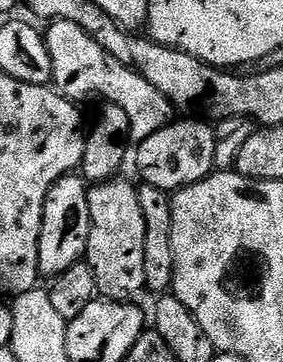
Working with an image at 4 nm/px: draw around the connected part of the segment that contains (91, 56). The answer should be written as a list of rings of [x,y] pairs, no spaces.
[[[51,21],[45,26],[44,38],[48,47],[48,55],[52,55],[53,88],[69,101],[83,103],[90,93],[102,97],[103,102],[120,107],[124,115],[128,115],[130,136],[135,142],[148,139],[148,135],[156,135],[160,127],[170,124],[172,106],[148,79],[134,72],[130,66],[120,63],[96,39],[85,33],[76,23],[67,21]]]

